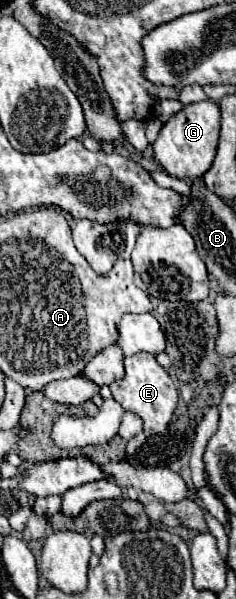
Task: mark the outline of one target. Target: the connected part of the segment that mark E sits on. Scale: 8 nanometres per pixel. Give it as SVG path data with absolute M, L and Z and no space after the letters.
M139 352L131 358L125 358L125 378L115 380L109 384L113 398L125 408L131 410L135 414L139 414L143 418L143 432L141 436L135 436L127 442L127 458L131 458L135 454L135 450L145 444L145 440L153 434L163 434L167 430L169 418L177 406L177 388L173 384L173 380L169 378L169 374L165 372L165 368L155 360L155 356L147 354L147 352Z

